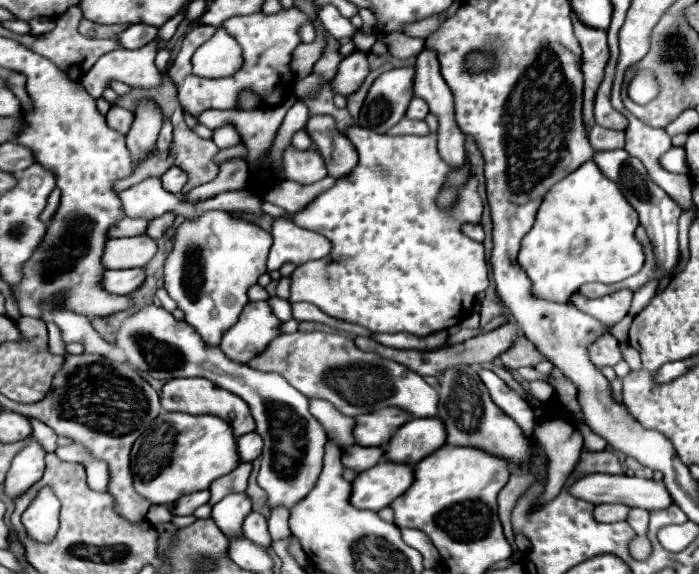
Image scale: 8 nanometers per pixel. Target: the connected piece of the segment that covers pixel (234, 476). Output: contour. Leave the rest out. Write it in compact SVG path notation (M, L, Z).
M238 464L238 468L234 468L230 474L214 480L210 484L210 500L208 504L214 506L218 500L222 500L226 494L232 494L232 492L244 492L246 490L246 482L248 482L248 476L250 476L250 470L252 470L252 464Z

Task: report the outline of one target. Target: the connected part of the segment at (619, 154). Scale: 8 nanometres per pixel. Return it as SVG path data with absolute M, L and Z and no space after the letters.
M608 150L594 154L594 162L604 172L604 176L618 184L618 188L624 192L626 200L632 204L632 208L640 216L640 224L646 228L646 234L654 246L656 264L670 274L676 268L676 262L680 258L678 252L678 216L682 214L680 204L674 198L660 198L660 188L652 186L652 180L642 178L642 164L634 156L630 156L624 150Z

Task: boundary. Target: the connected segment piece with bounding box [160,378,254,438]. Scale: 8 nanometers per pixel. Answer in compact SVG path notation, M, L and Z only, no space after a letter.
M176 378L176 380L168 380L164 384L164 388L162 388L160 402L162 402L162 408L168 410L168 412L186 412L186 414L194 414L194 416L196 414L218 416L218 418L226 420L232 426L236 438L240 438L242 434L248 434L248 432L254 430L254 420L250 416L248 406L244 404L244 400L240 400L238 396L234 396L228 390L216 388L210 380L204 380L204 378Z

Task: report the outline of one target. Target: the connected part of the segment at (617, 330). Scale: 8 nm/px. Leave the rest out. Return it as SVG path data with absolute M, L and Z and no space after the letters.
M628 314L620 324L616 324L616 326L612 328L612 334L614 334L618 340L626 342L626 340L628 340L628 328L630 328L630 322L632 322L632 316Z

